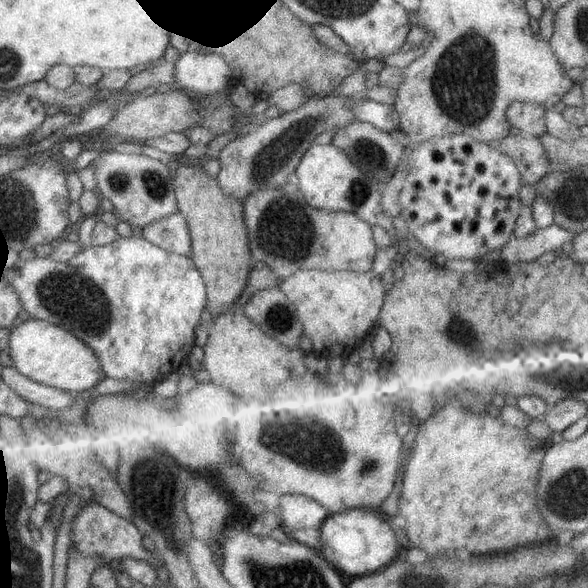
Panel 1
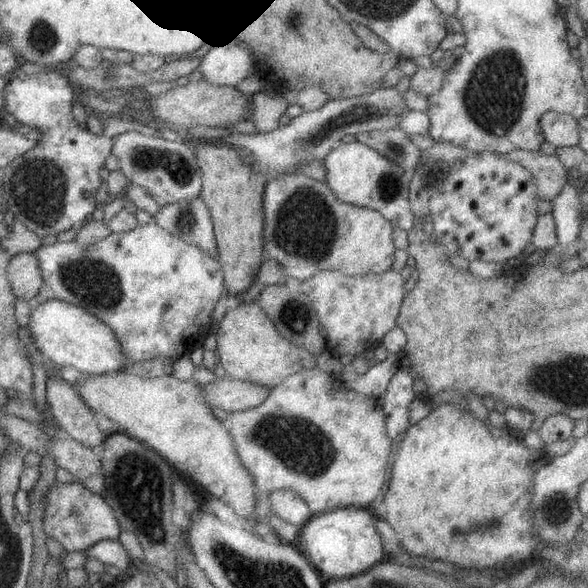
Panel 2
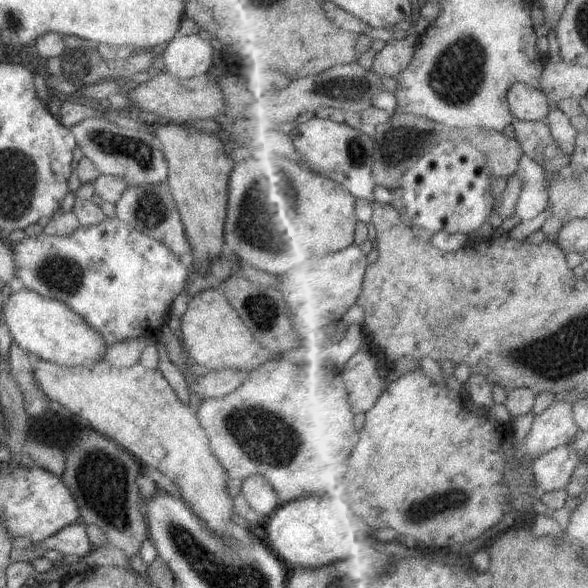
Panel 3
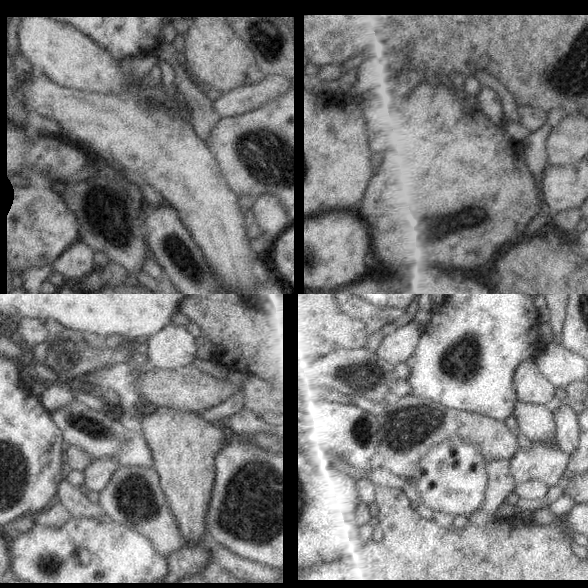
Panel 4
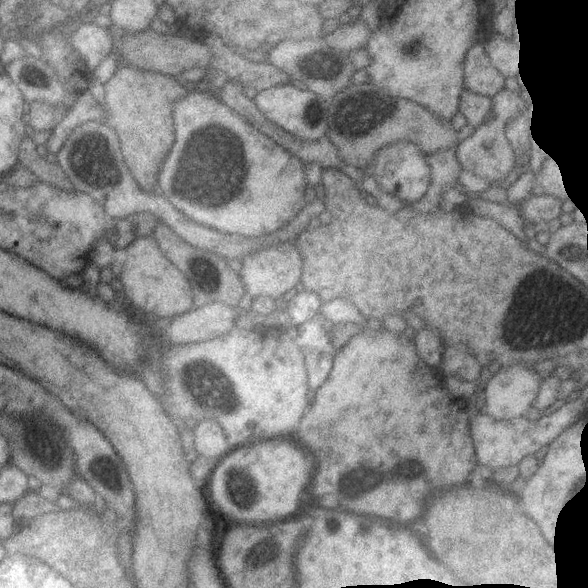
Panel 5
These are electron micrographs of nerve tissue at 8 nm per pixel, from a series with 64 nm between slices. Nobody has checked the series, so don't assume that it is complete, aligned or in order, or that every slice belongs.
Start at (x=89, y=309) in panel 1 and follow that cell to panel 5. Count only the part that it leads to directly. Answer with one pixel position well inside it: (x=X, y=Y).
(x=54, y=230)

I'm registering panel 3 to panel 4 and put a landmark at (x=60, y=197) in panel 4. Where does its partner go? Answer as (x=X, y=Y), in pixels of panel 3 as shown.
(x=54, y=474)

